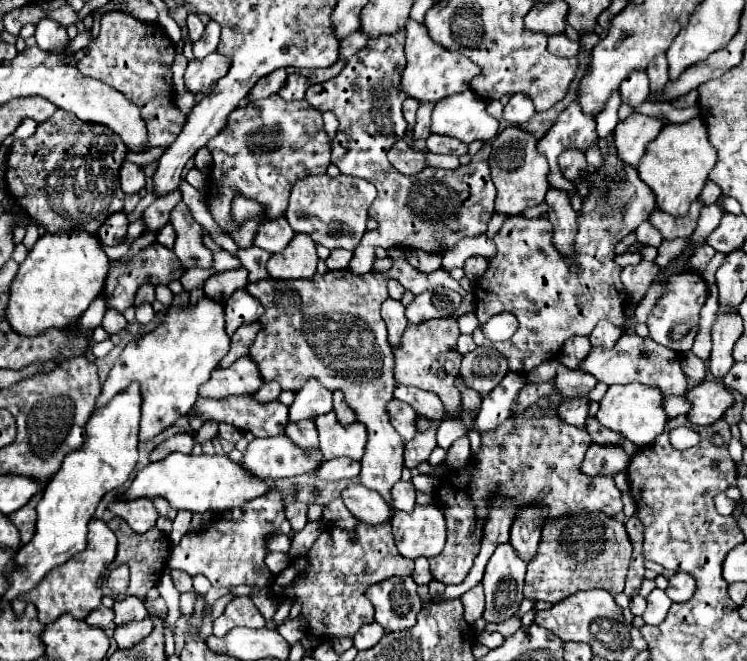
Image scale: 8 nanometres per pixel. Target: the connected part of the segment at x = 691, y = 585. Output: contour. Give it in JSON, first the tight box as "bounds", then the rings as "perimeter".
{"bounds":[665,573,695,603],"perimeter":[[[675,573],[669,579],[669,587],[665,589],[667,597],[675,603],[685,603],[691,599],[695,591],[695,579],[689,573]]]}

